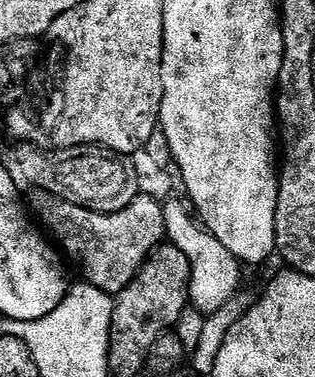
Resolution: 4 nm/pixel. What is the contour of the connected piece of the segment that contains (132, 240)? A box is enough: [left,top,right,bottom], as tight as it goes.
[30,189,168,296]

